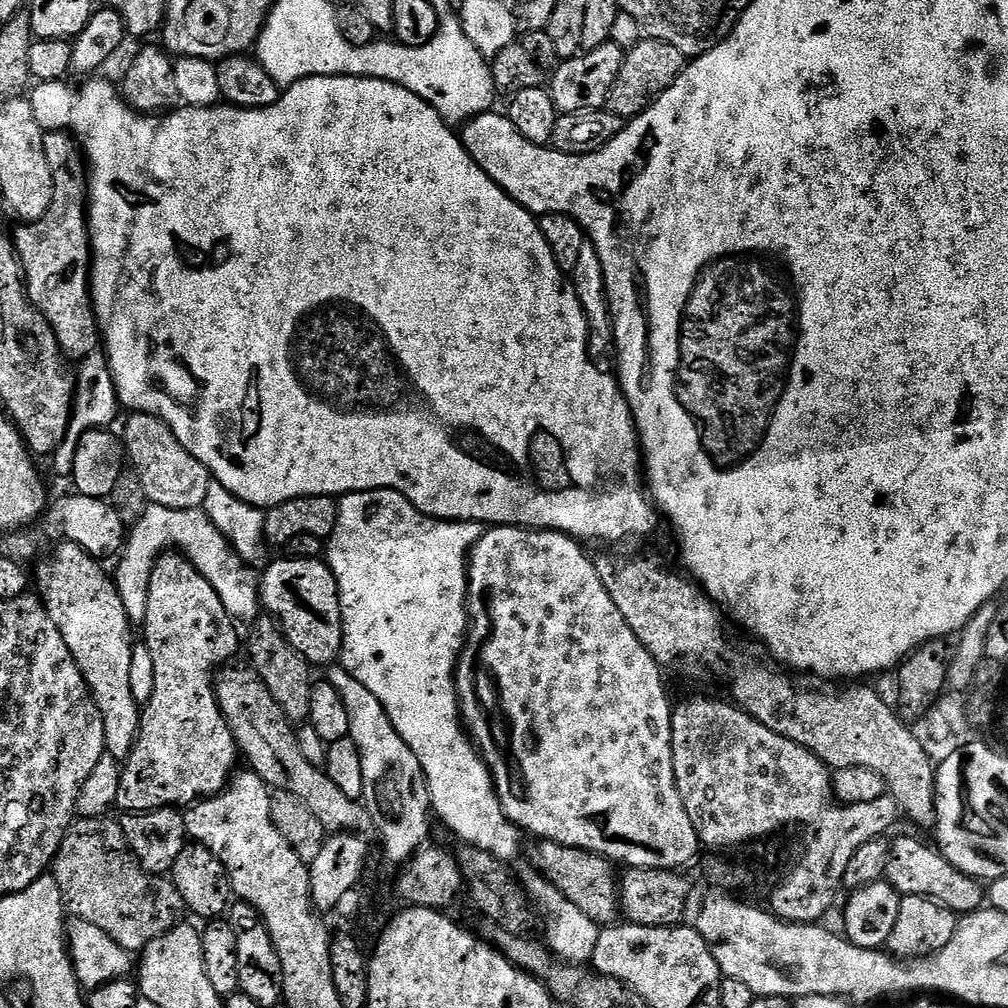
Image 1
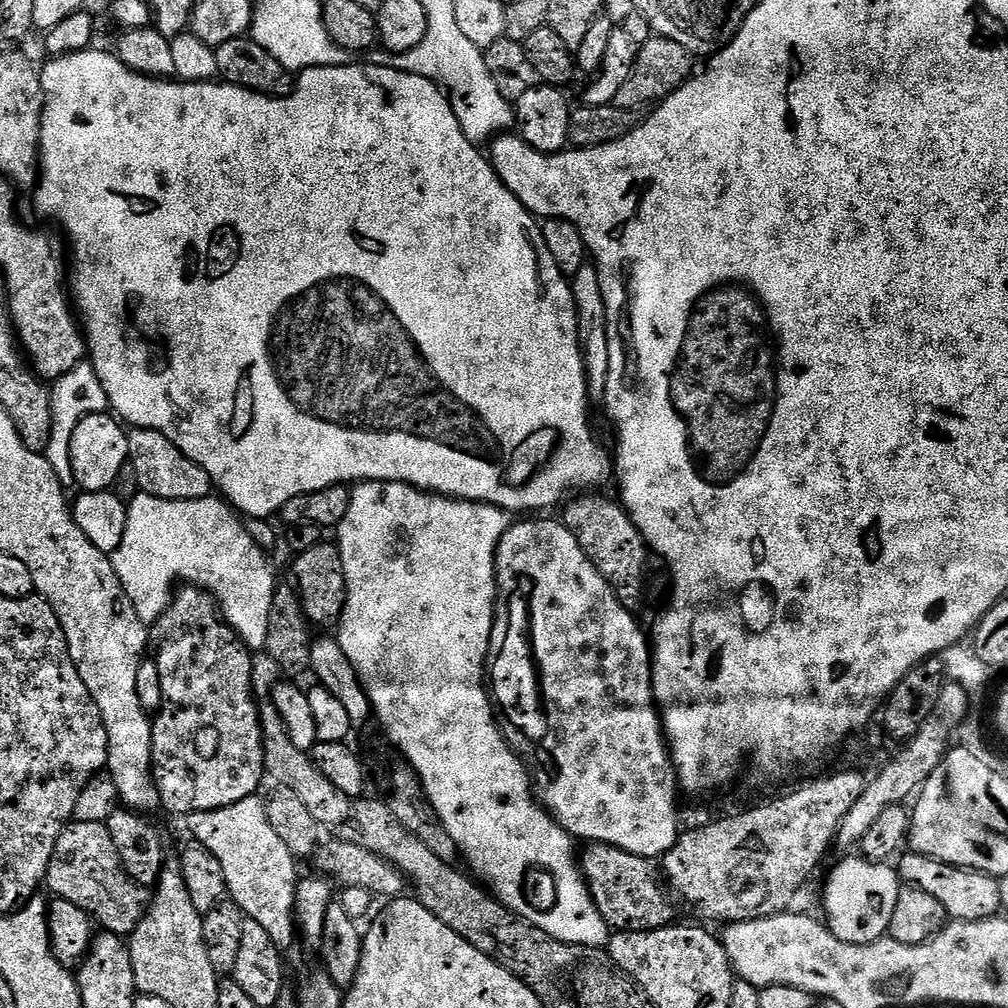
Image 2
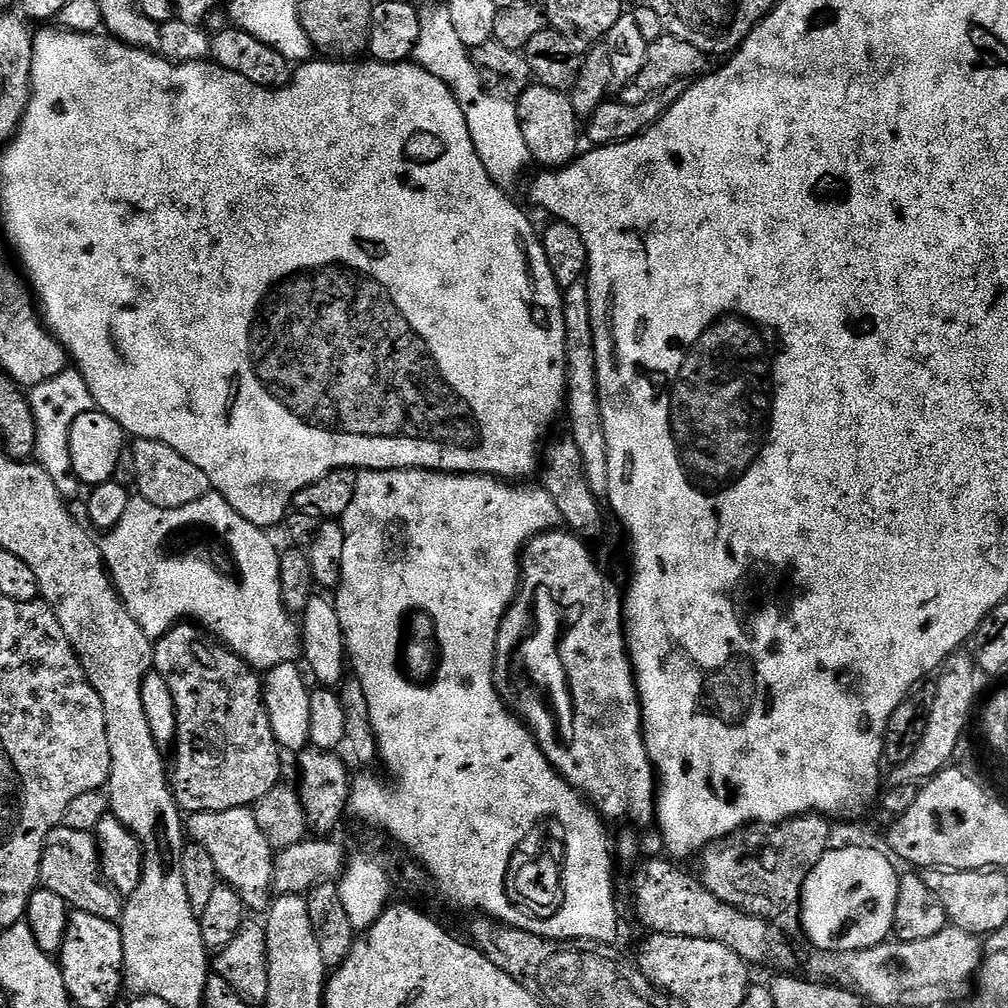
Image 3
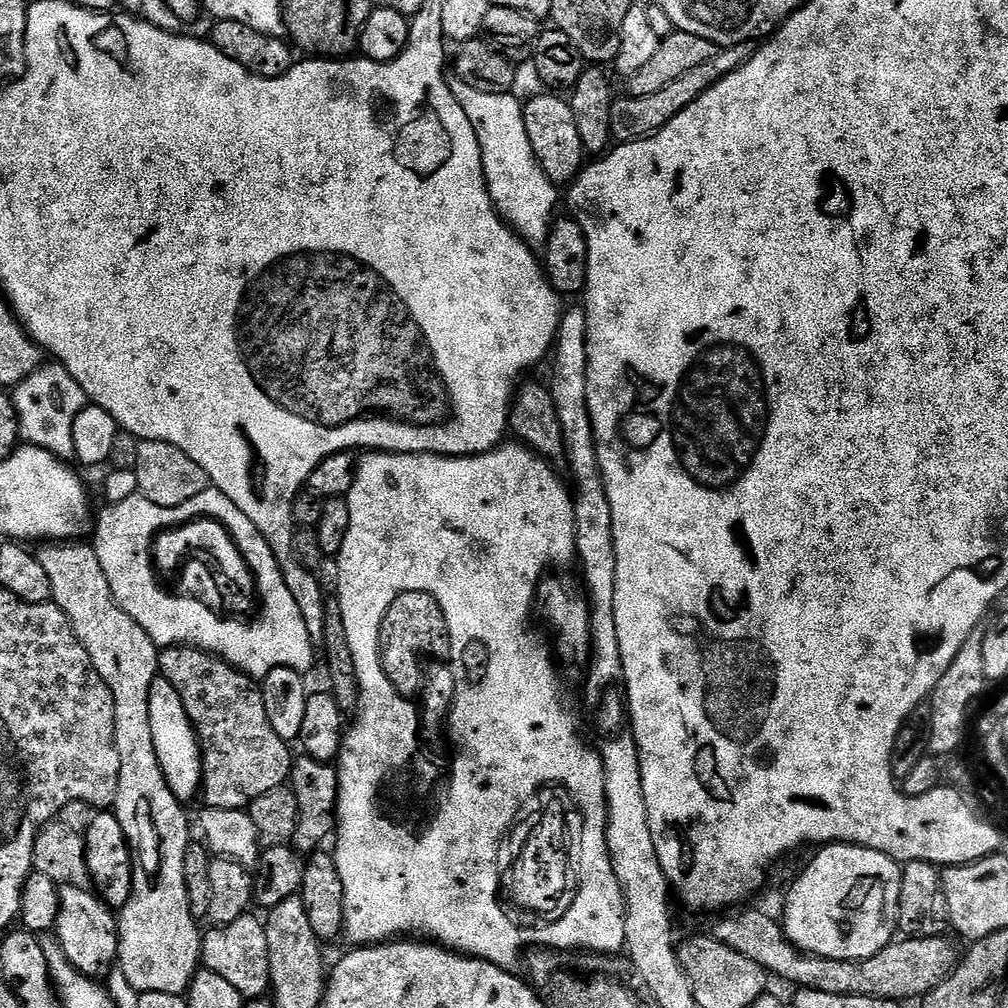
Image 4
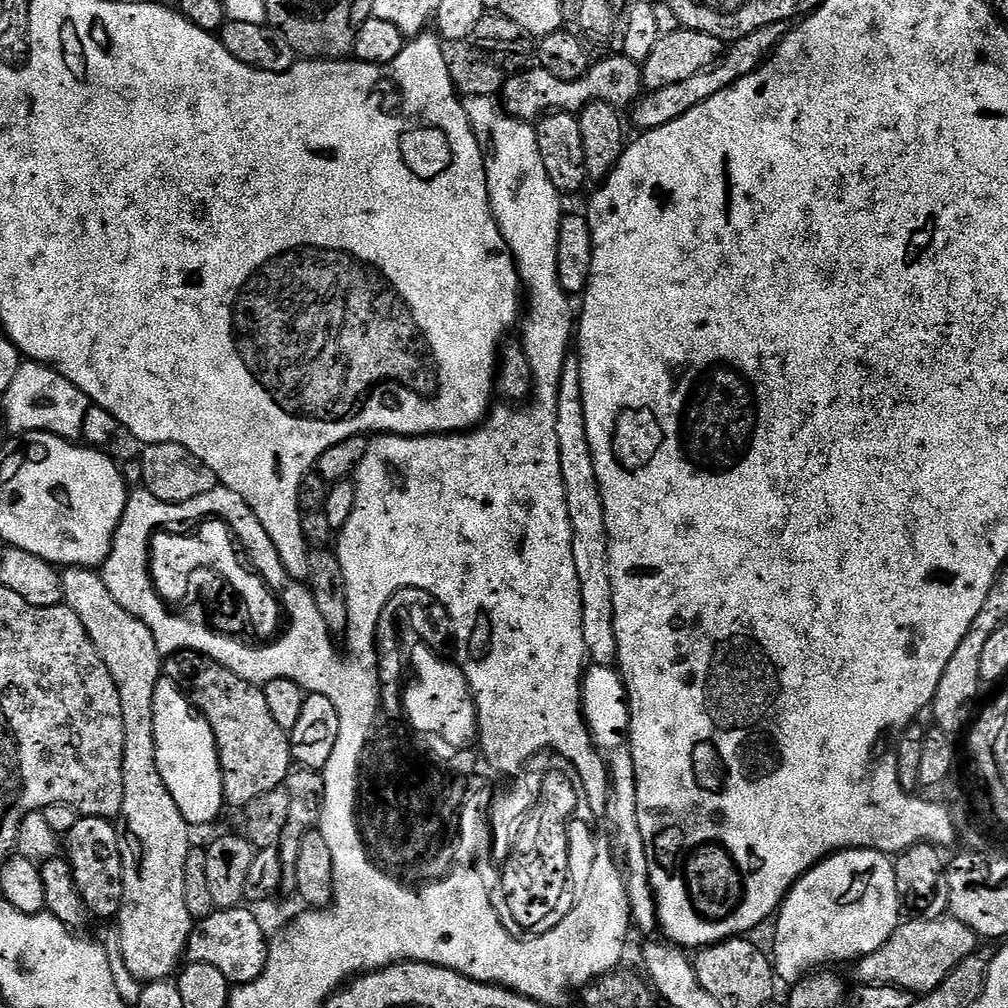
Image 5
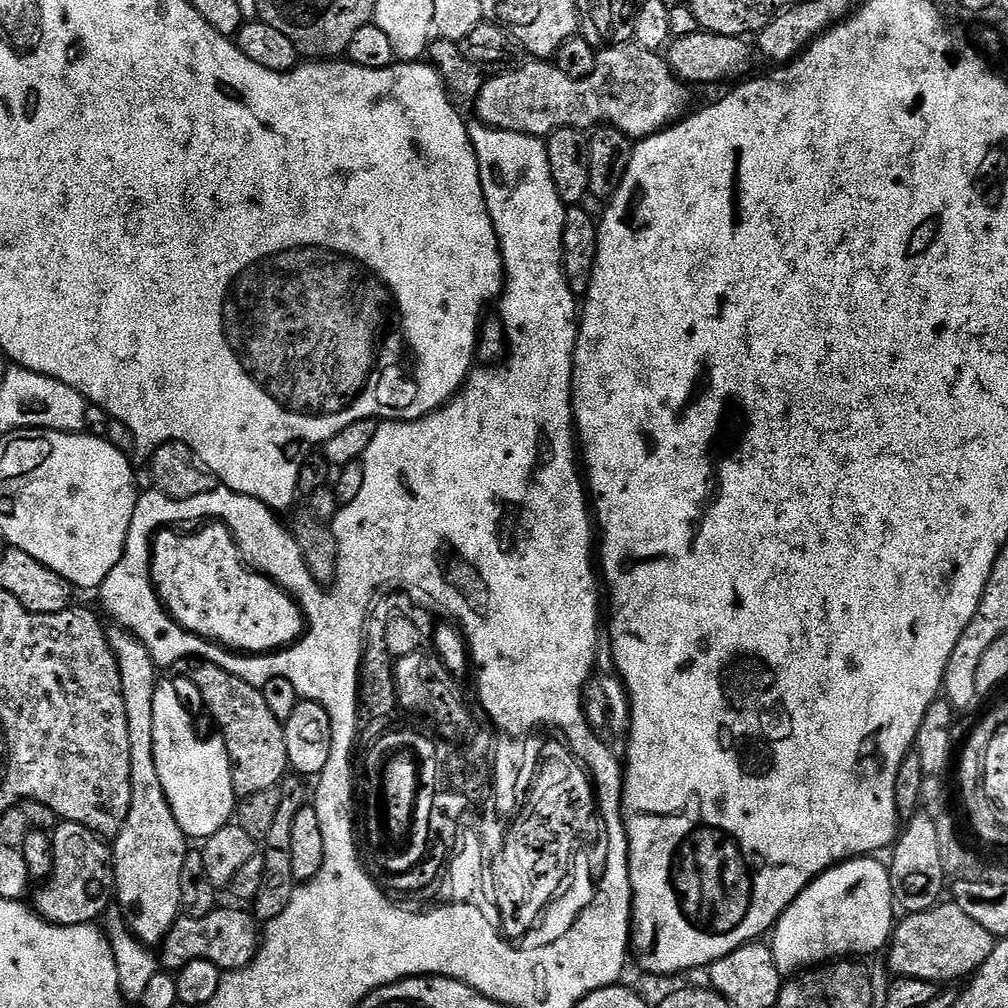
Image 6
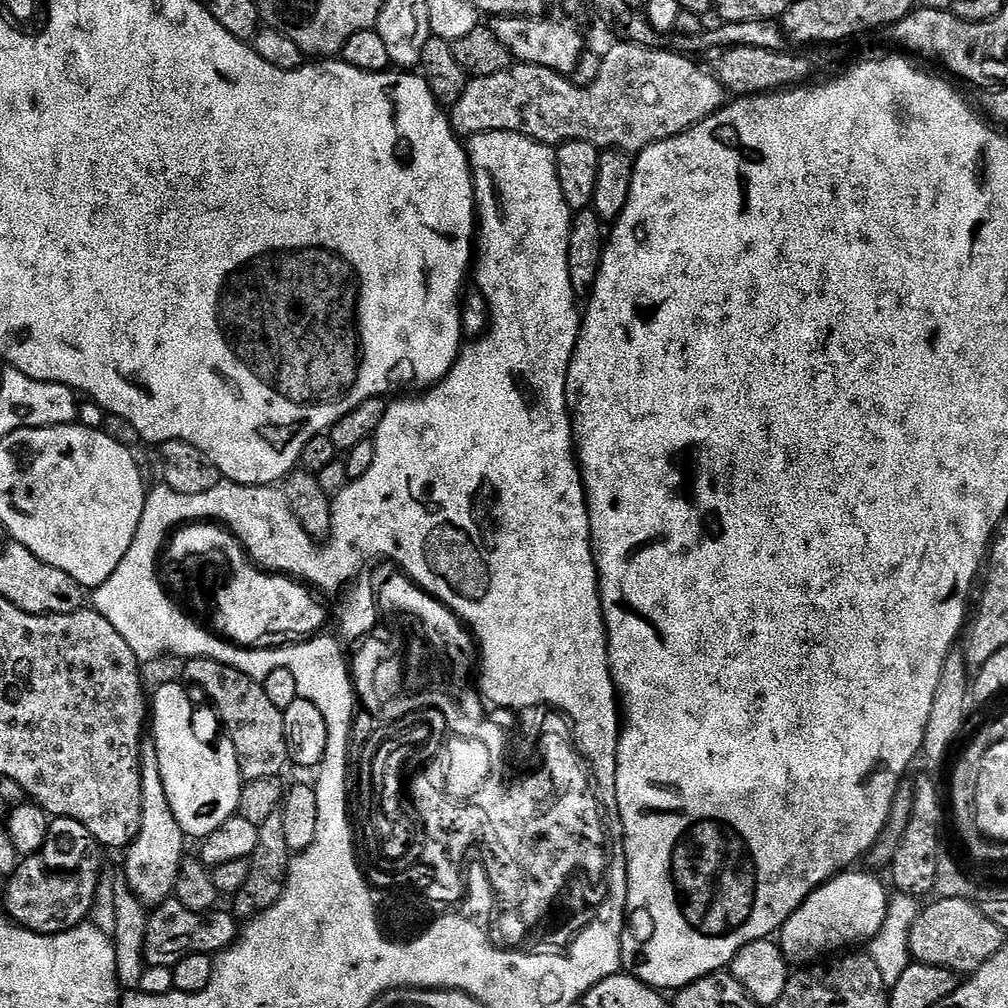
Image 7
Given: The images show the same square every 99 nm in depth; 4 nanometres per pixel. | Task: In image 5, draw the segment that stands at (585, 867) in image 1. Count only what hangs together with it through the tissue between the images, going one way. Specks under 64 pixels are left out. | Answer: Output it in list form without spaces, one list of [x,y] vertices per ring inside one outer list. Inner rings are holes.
[[[950,914],[941,916],[939,920],[908,918],[897,926],[882,946],[878,946],[878,950],[874,950],[874,954],[866,954],[855,961],[854,968],[861,985],[889,984],[913,994],[923,994],[942,986],[958,965],[978,951],[976,943],[976,932]]]

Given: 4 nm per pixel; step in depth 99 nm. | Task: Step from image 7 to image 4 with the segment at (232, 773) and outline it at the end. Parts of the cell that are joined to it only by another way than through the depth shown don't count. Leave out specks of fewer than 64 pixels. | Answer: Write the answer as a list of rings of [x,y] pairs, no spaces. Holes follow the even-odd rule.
[[[157,675],[150,686],[150,726],[154,730],[154,750],[162,766],[162,774],[170,790],[182,802],[197,799],[204,779],[204,762],[200,759],[200,741],[196,738],[196,729],[178,698],[178,690],[170,686],[166,677]]]

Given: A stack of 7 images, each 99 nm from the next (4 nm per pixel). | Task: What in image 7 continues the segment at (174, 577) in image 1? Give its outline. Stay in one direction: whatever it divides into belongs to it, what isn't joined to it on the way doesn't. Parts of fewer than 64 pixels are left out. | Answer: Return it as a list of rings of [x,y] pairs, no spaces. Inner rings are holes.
[[[198,656],[185,664],[188,665],[184,668],[183,679],[189,685],[197,684],[204,691],[205,698],[212,703],[212,708],[224,727],[223,735],[234,742],[234,754],[238,758],[241,777],[249,781],[280,776],[283,768],[290,764],[286,750],[284,714],[281,708],[270,702],[263,683],[242,674],[242,670],[234,670],[234,666],[226,666],[210,658]]]

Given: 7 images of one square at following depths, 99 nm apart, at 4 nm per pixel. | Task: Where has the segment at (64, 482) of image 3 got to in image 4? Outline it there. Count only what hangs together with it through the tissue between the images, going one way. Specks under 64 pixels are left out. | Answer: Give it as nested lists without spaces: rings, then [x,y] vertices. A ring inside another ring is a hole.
[[[45,363],[30,378],[11,393],[16,416],[20,420],[20,434],[27,443],[42,450],[50,450],[61,460],[68,462],[76,455],[74,450],[74,418],[86,407],[82,386],[64,369],[63,364]]]

